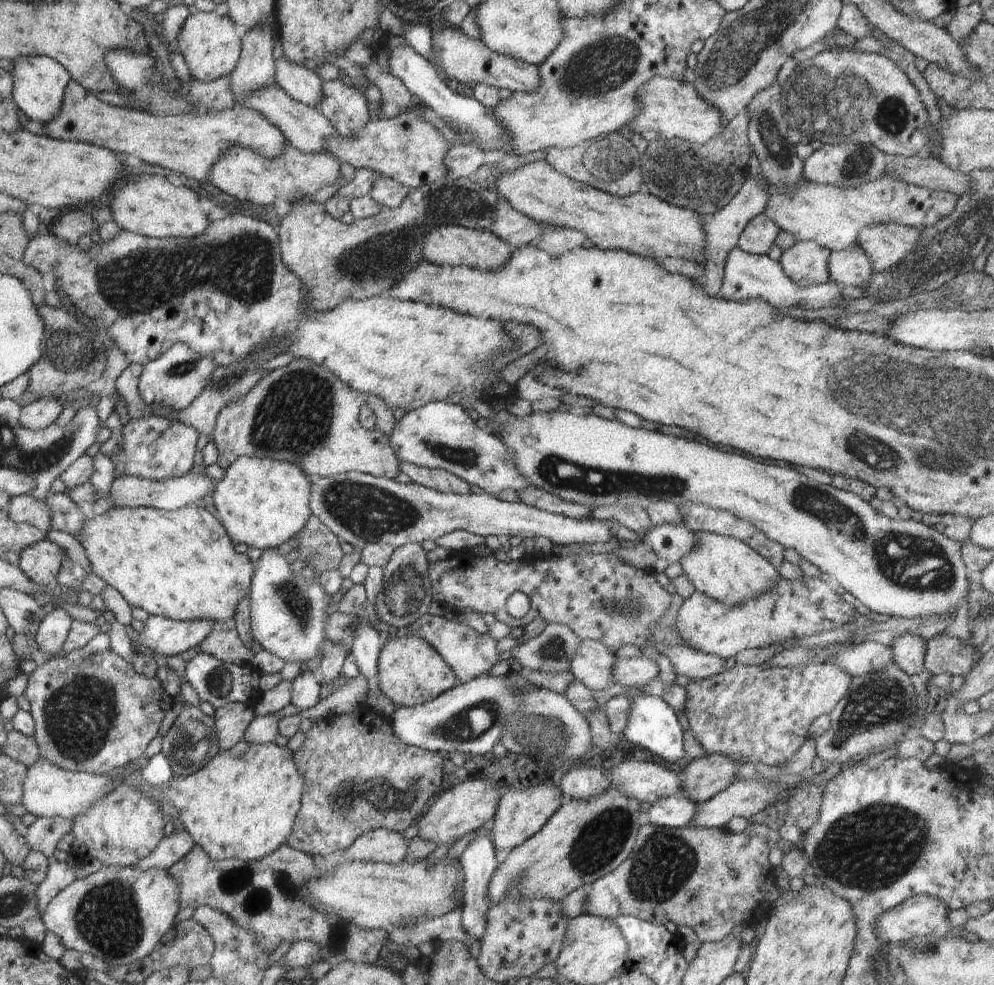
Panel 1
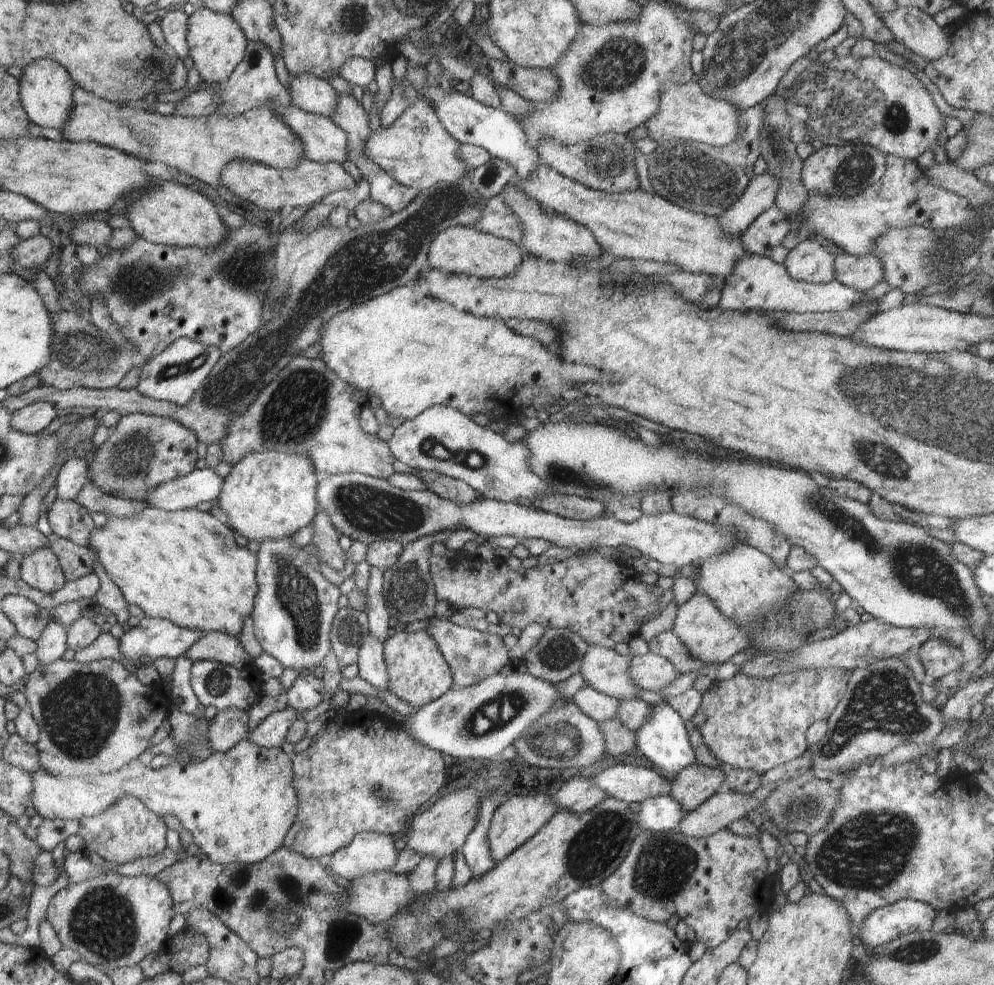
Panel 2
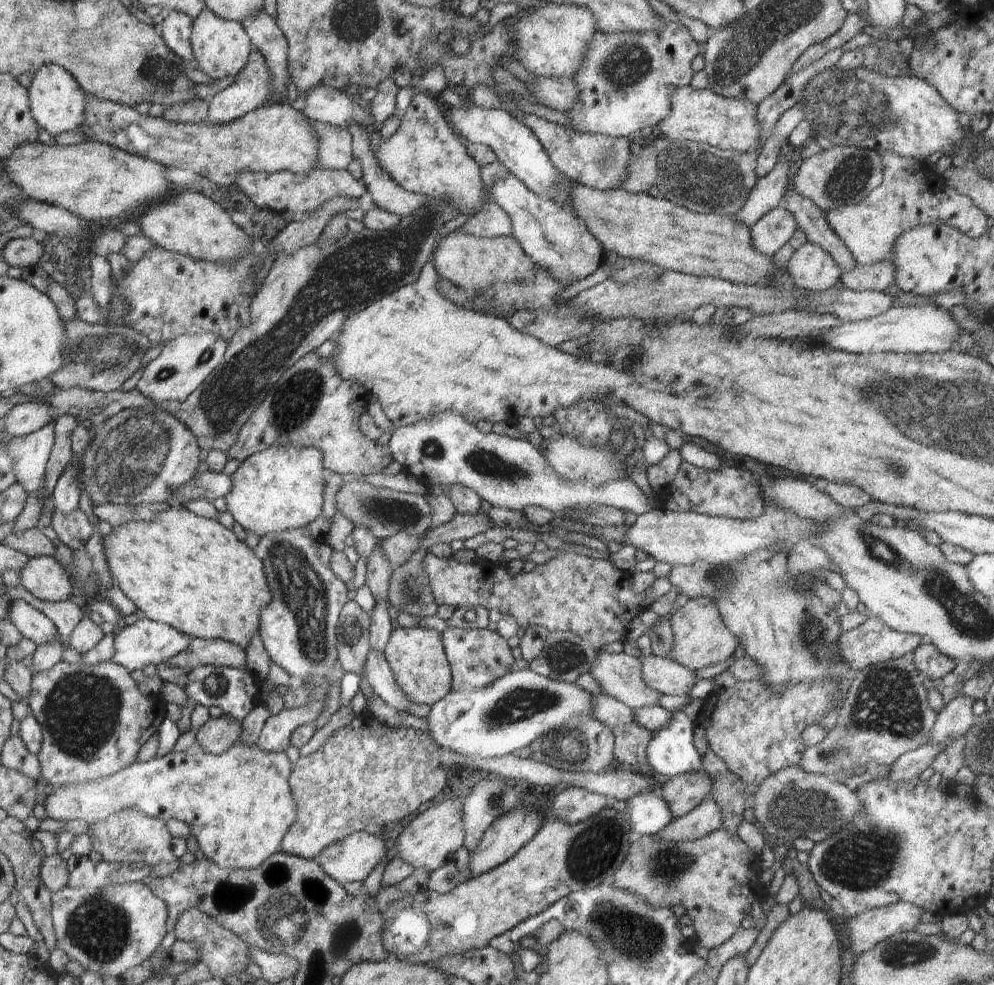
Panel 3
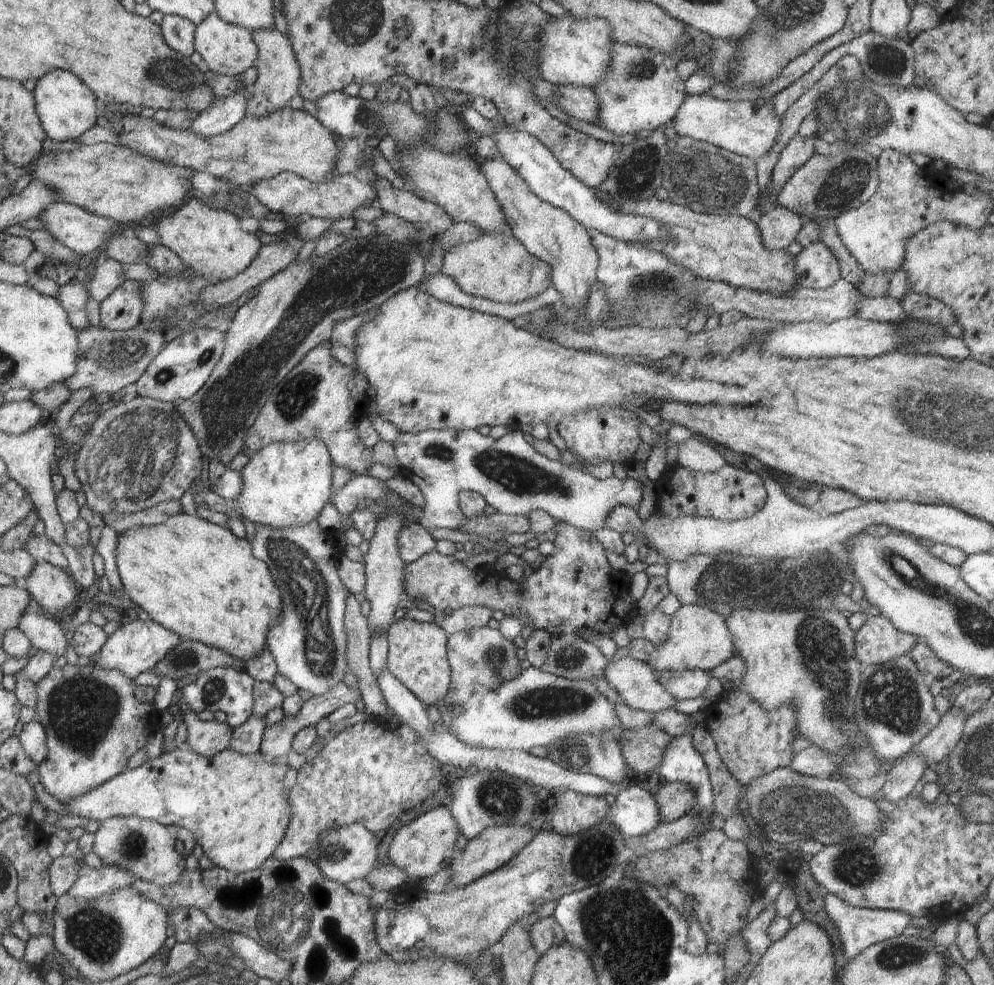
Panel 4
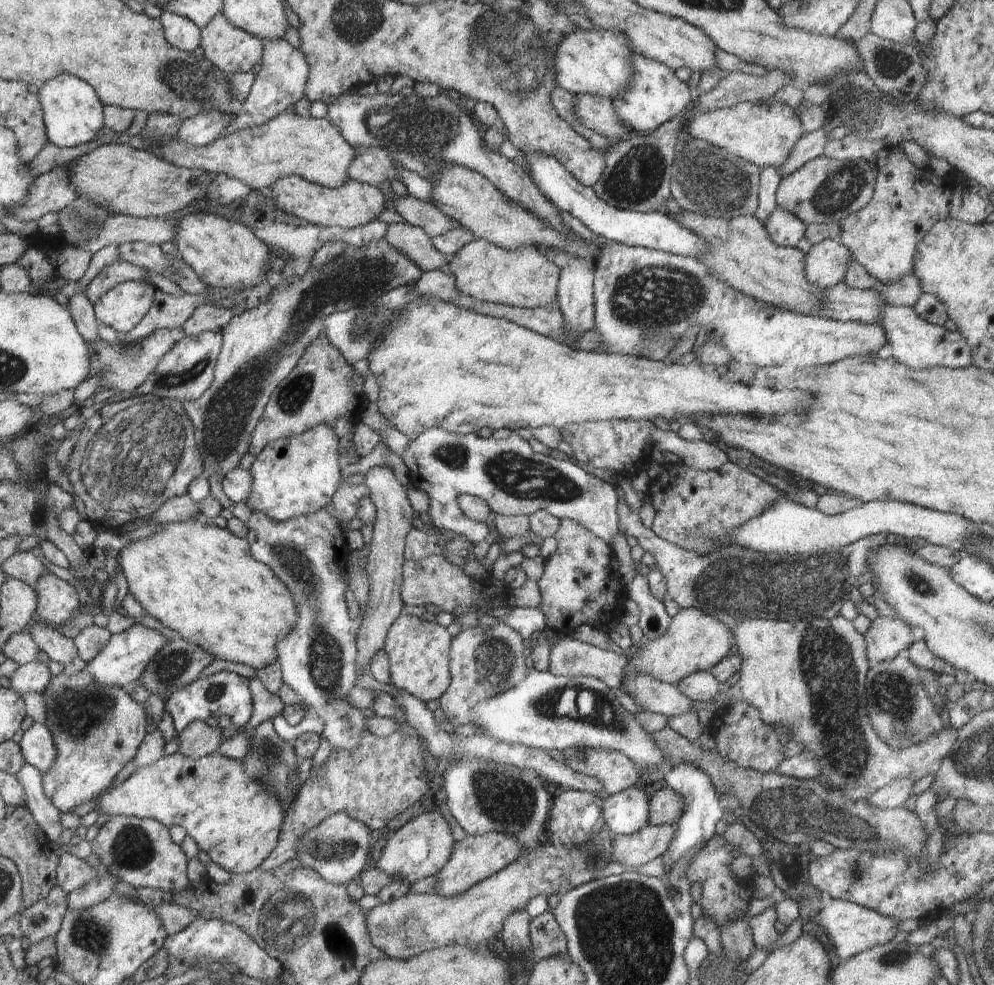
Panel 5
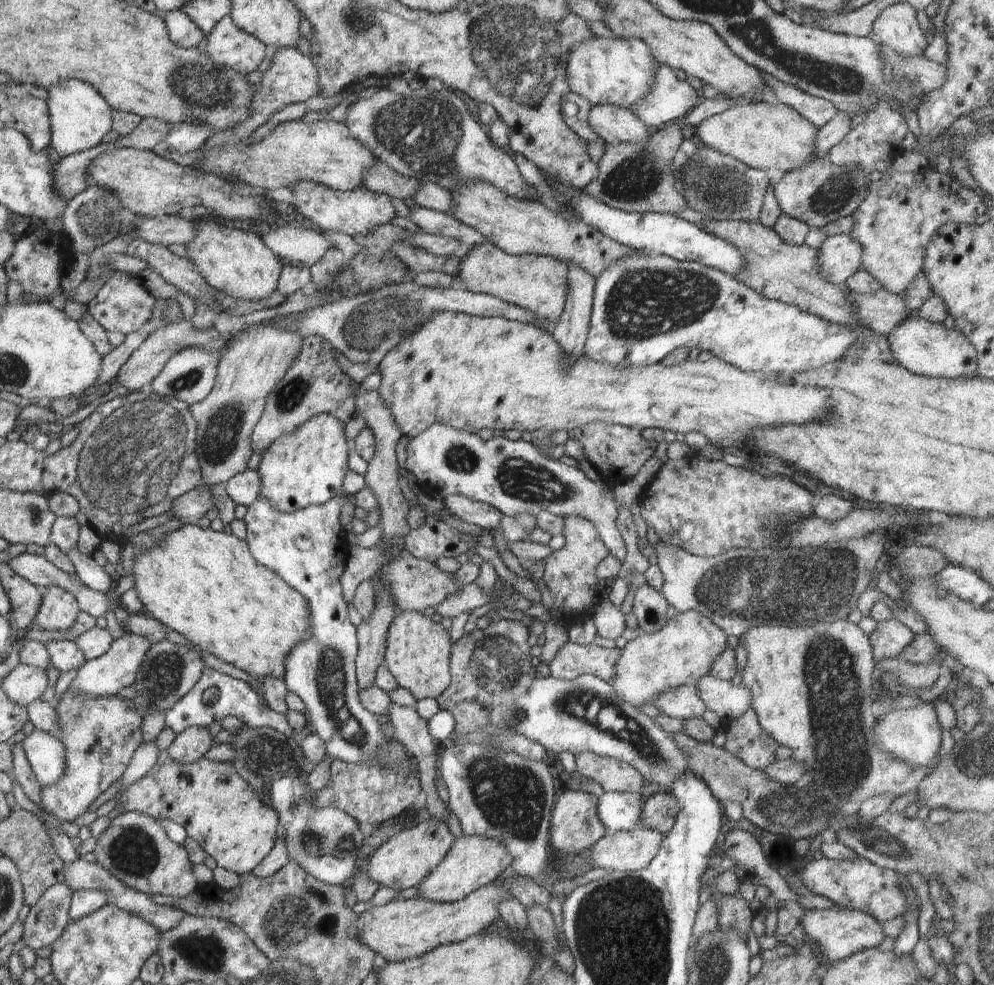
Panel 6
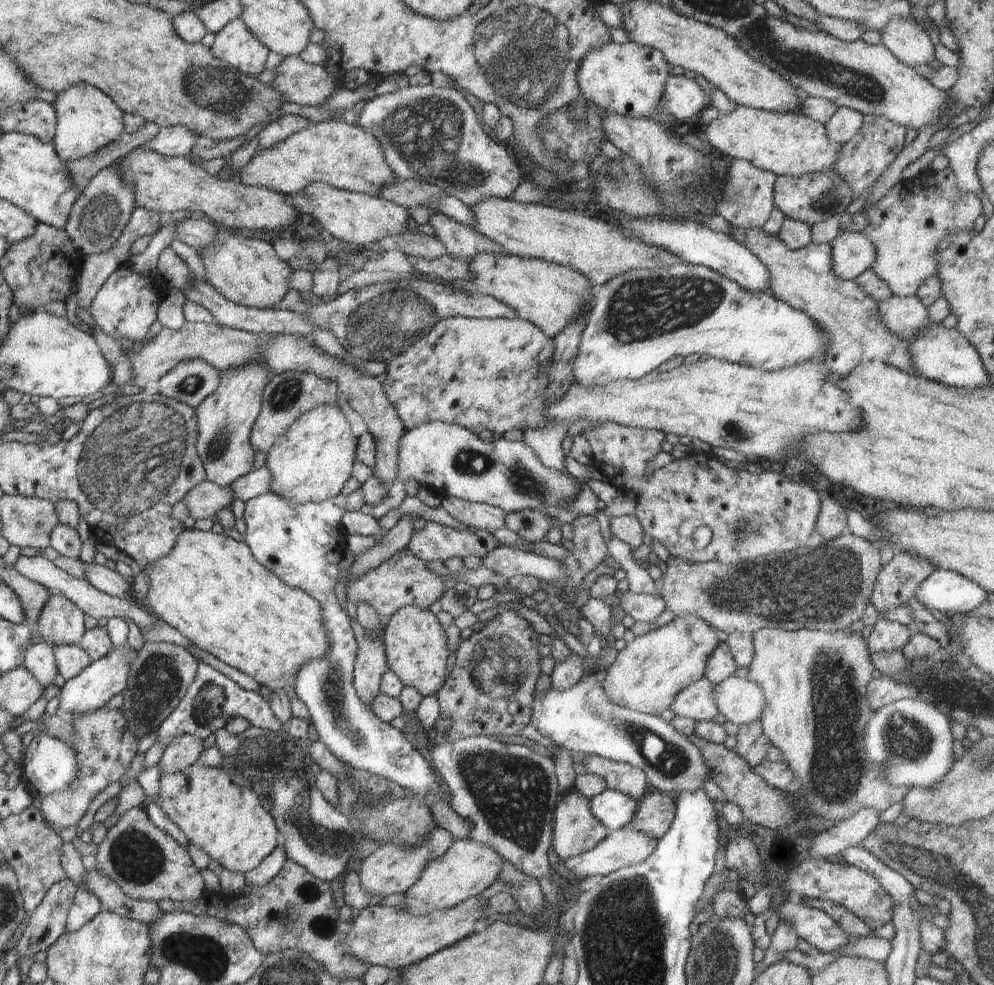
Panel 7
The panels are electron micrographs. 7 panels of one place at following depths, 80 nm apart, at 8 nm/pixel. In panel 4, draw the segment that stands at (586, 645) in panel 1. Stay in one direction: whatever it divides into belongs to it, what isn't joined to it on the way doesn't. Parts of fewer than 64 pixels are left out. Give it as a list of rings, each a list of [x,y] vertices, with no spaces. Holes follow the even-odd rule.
[[[631,654],[608,661],[604,667],[604,678],[630,708],[657,713],[672,709],[676,702],[657,682],[651,666]]]

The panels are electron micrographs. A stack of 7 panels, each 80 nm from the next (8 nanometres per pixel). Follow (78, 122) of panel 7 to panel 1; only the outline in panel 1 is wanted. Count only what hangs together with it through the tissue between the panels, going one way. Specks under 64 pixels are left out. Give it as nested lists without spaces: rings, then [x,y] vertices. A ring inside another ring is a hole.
[[[24,56],[14,59],[10,74],[13,80],[15,103],[28,119],[46,124],[58,114],[71,74],[68,74],[56,60],[44,56]]]

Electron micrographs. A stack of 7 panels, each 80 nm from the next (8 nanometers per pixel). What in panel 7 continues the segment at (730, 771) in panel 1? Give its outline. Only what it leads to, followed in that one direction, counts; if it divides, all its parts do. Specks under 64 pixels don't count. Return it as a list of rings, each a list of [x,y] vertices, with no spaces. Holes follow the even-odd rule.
[[[667,793],[650,794],[639,803],[633,824],[639,831],[660,840],[669,831],[675,808],[674,796]]]

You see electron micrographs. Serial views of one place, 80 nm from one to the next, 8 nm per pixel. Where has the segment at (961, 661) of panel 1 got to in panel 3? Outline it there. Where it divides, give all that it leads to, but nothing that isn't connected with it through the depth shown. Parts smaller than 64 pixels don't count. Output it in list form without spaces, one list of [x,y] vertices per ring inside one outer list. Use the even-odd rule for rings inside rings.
[[[934,643],[918,645],[918,648],[914,651],[913,663],[928,681],[944,678],[958,664],[956,659],[940,652],[934,646]]]

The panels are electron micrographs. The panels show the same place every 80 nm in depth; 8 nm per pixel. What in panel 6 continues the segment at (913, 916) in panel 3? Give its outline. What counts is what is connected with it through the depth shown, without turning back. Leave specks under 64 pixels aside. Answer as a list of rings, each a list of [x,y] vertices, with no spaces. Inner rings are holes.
[[[840,906],[831,909],[808,909],[799,920],[806,934],[820,945],[822,956],[829,962],[841,961],[854,953],[878,947],[887,937],[879,920],[870,913],[858,909],[844,909]]]

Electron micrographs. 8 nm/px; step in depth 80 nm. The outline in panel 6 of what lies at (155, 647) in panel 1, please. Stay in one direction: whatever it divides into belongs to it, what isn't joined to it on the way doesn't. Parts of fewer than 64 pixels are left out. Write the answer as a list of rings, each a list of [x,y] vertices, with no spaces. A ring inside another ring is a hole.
[[[131,632],[124,633],[120,638],[112,641],[108,652],[98,658],[84,662],[68,689],[72,689],[75,693],[86,693],[93,697],[107,697],[116,695],[119,690],[126,688],[126,686],[132,687],[147,650],[152,645],[146,636]]]

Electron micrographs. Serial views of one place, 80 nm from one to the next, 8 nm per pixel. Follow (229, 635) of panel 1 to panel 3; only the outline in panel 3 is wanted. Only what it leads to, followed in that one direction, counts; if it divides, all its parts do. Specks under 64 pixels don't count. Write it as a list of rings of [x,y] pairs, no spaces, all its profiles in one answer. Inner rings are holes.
[[[191,638],[187,647],[173,656],[168,663],[182,668],[186,674],[196,667],[206,665],[240,670],[246,668],[247,656],[242,647],[224,639]]]

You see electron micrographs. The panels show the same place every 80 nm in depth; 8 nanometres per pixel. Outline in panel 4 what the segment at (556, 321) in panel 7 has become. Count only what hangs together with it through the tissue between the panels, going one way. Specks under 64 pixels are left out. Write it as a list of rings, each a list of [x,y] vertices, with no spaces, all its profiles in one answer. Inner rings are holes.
[[[510,232],[484,235],[475,241],[458,243],[443,252],[441,273],[450,277],[466,294],[499,303],[522,302],[544,292],[550,286],[551,268],[532,256]]]

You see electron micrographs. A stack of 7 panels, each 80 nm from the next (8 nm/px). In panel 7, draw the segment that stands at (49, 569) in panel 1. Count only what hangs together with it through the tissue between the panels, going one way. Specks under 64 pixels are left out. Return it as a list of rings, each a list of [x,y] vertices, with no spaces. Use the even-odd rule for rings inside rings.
[[[55,593],[45,602],[34,629],[50,646],[77,645],[86,630],[84,615],[71,600]]]

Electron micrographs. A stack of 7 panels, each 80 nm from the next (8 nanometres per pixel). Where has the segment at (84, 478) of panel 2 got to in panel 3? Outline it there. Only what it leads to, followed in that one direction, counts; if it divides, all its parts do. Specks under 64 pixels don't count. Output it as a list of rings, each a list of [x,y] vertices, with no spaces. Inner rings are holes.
[[[68,465],[59,476],[52,495],[55,508],[62,514],[68,514],[78,507],[80,482],[78,466]]]

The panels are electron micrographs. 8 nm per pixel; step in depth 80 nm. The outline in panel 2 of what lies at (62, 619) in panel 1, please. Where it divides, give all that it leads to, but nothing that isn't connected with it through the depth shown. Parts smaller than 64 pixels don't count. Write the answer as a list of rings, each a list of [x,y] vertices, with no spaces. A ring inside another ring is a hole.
[[[50,618],[36,644],[35,655],[42,665],[49,665],[55,660],[65,658],[68,652],[65,626],[59,620]]]

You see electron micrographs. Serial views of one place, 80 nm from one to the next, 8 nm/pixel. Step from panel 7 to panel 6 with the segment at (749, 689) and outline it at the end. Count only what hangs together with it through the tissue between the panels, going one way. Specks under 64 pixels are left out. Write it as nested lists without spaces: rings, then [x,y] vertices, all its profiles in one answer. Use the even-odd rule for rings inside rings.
[[[708,674],[692,685],[697,688],[699,699],[707,708],[722,718],[738,718],[751,707],[751,691],[738,684],[737,680],[723,681]]]

